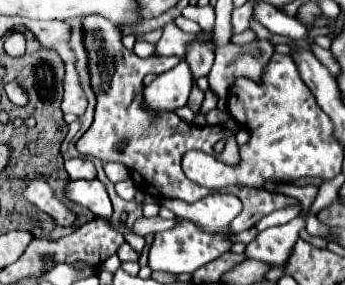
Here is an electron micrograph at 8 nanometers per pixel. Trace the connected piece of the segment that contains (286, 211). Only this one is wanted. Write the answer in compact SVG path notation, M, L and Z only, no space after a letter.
M290 204L288 208L282 208L282 210L276 210L268 216L264 216L258 224L256 224L256 230L266 230L270 226L280 226L280 224L286 224L290 222L292 218L296 218L300 212L300 206L298 204Z

